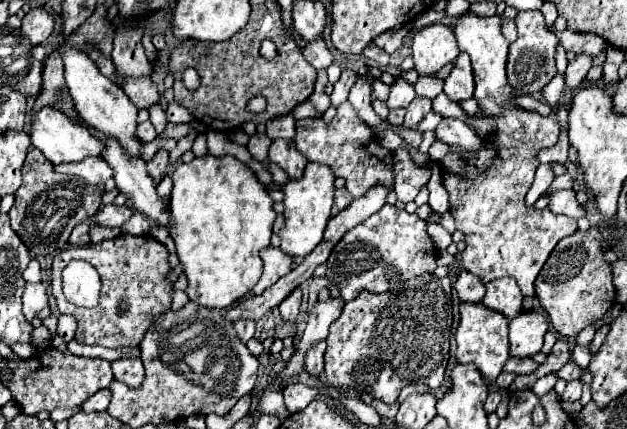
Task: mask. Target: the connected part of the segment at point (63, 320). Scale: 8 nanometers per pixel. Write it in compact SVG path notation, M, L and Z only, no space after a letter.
M60 316L58 318L58 334L64 338L64 342L72 342L76 336L76 318L74 316Z

